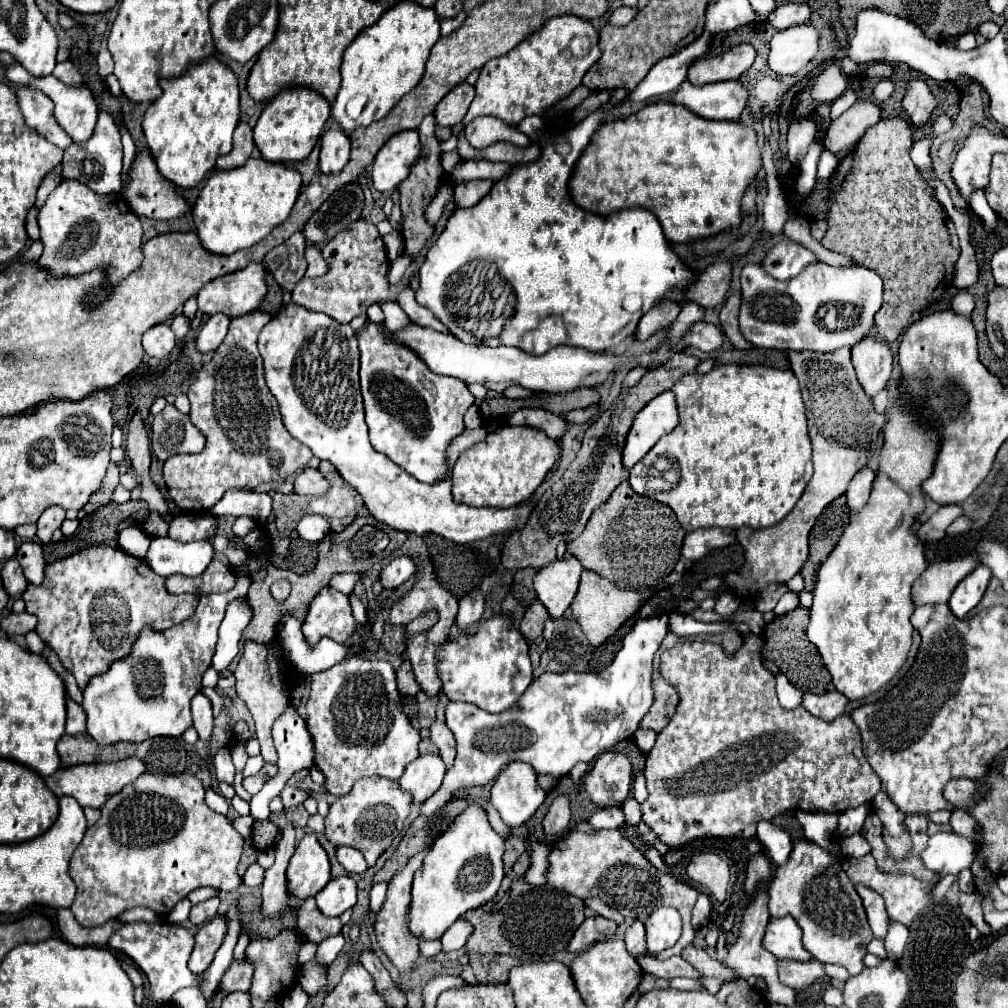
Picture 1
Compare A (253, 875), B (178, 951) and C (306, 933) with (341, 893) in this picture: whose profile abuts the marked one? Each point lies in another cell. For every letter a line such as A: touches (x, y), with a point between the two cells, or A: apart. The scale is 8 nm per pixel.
A: apart
B: apart
C: touches (321, 911)

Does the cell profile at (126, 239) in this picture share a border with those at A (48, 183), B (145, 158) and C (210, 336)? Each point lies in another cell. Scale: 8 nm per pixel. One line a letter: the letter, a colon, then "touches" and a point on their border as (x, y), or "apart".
A: touches (48, 195)
B: touches (129, 207)
C: apart

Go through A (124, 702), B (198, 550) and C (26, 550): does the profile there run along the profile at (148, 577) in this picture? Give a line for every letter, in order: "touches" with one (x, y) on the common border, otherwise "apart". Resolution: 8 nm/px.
A: touches (136, 638)
B: touches (153, 569)
C: touches (42, 578)

